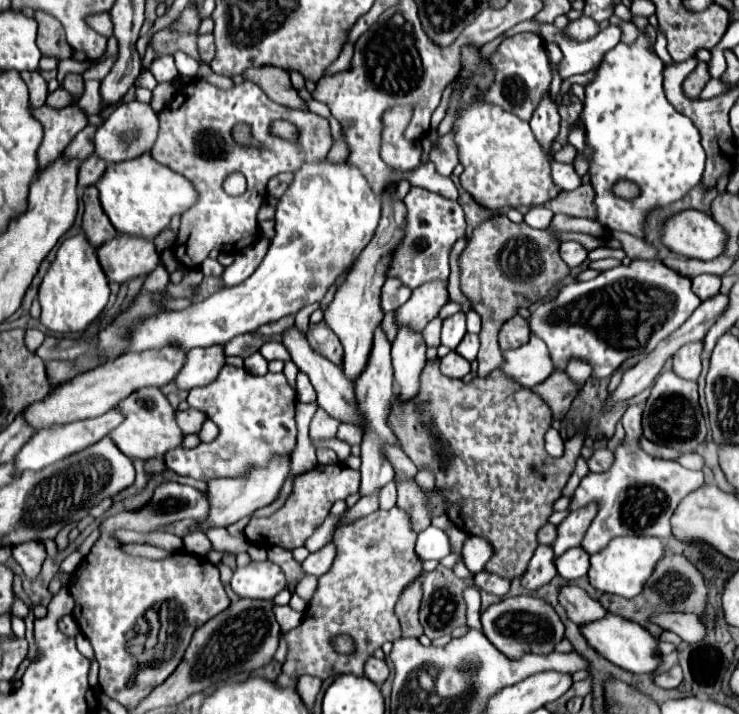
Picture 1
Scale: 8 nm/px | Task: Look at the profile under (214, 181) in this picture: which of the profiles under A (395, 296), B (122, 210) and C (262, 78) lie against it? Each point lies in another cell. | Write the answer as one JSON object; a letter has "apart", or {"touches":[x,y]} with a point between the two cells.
{"A":"apart","B":{"touches":[184,177]},"C":{"touches":[273,99]}}

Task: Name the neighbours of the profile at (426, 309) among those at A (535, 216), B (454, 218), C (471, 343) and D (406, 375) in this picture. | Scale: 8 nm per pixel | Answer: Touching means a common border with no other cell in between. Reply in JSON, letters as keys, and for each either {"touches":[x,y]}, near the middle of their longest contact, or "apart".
{"A":"apart","B":{"touches":[430,282]},"C":"apart","D":{"touches":[410,330]}}

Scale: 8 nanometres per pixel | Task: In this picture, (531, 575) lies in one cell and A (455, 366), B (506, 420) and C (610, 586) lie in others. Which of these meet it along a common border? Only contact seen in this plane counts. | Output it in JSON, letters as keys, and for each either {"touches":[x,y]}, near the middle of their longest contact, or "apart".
{"A":"apart","B":{"touches":[528,561]},"C":"apart"}

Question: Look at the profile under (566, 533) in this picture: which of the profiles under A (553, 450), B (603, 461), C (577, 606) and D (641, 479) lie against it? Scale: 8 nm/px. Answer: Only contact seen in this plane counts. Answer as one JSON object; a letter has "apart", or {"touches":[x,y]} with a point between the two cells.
{"A":"apart","B":"apart","C":"apart","D":{"touches":[590,522]}}

